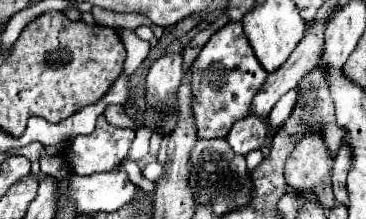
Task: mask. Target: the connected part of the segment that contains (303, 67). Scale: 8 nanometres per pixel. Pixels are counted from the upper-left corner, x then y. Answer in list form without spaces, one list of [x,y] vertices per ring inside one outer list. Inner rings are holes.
[[[326,21],[318,23],[310,29],[310,33],[300,41],[300,45],[294,49],[294,53],[288,57],[288,61],[278,67],[274,73],[268,73],[262,89],[256,93],[250,115],[256,117],[268,117],[276,101],[290,89],[298,85],[298,81],[316,65],[318,55],[324,47],[324,29]]]

